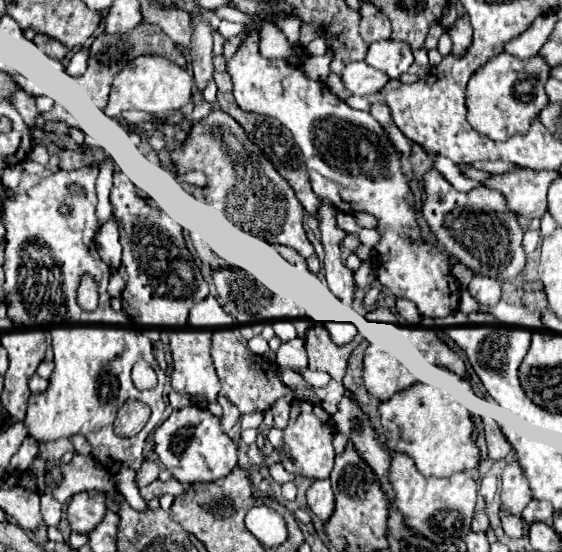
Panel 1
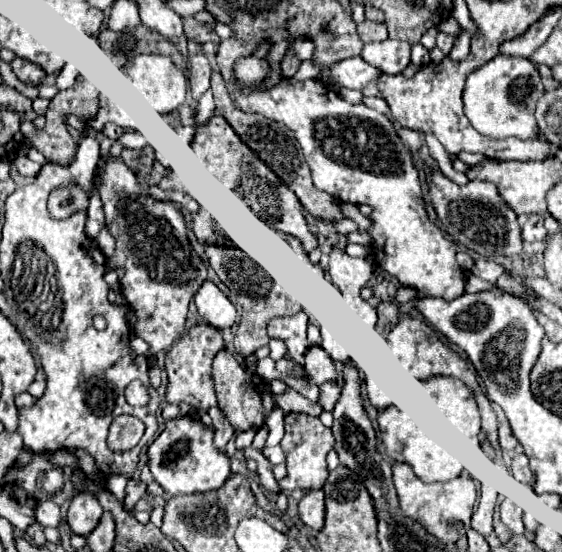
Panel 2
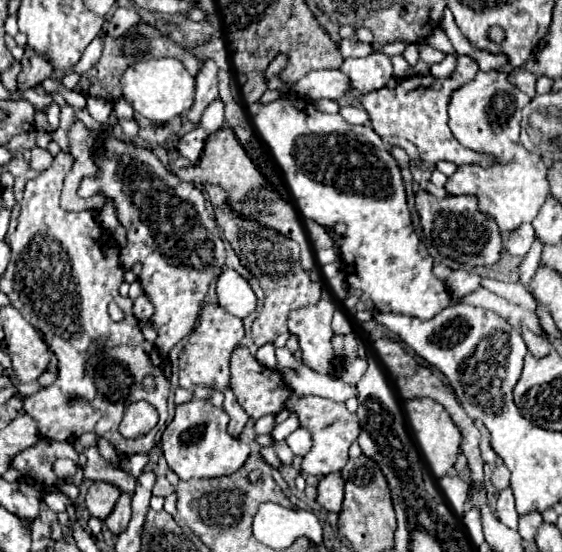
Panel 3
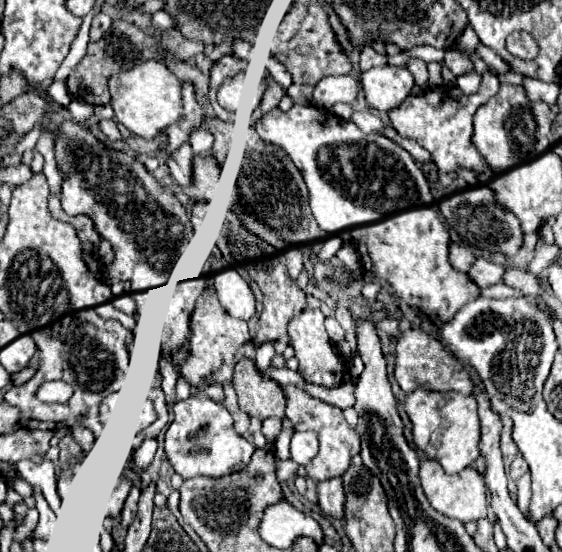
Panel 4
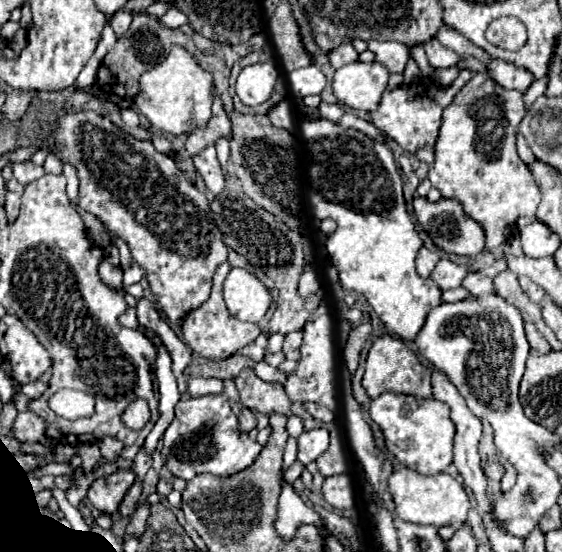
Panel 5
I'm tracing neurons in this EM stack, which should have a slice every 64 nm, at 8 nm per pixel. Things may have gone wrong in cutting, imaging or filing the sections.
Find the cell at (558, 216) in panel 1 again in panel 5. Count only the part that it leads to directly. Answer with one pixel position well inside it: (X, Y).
(539, 241)

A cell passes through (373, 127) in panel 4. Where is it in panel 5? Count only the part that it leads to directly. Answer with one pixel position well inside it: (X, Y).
(334, 113)

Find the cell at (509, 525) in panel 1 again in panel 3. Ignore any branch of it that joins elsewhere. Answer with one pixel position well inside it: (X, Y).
(508, 514)

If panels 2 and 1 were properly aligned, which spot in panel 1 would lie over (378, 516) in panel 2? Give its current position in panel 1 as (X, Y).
(380, 511)

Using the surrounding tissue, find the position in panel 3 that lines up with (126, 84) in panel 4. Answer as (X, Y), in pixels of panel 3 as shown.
(144, 78)

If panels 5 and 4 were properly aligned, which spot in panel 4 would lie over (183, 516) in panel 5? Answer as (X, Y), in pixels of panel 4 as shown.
(182, 515)

